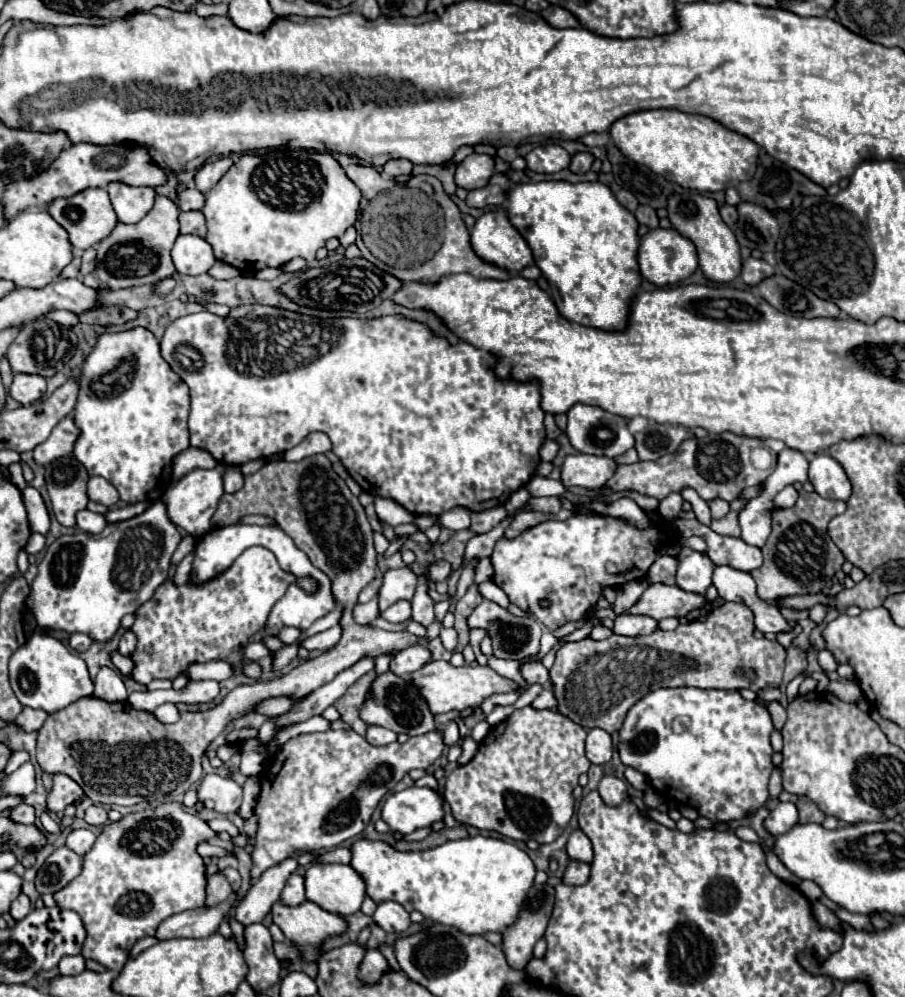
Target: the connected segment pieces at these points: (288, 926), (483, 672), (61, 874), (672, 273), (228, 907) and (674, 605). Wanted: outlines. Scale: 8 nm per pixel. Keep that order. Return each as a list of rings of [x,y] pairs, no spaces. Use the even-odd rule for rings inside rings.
[[[276,902],[272,906],[272,916],[274,916],[274,924],[284,932],[284,936],[298,948],[300,958],[302,958],[302,970],[310,976],[316,978],[318,976],[318,958],[322,956],[322,944],[328,938],[334,936],[342,936],[348,930],[348,922],[332,912],[322,910],[320,906],[316,906],[314,902],[302,902],[298,906],[284,906],[280,902]]]
[[[436,660],[424,664],[424,668],[408,674],[410,684],[424,696],[428,708],[432,714],[442,714],[450,710],[464,710],[464,708],[478,708],[482,700],[486,700],[492,694],[510,692],[516,688],[516,684],[508,678],[502,678],[496,674],[490,666],[460,666],[454,668],[450,662]]]
[[[62,846],[56,848],[36,874],[36,890],[40,894],[54,894],[72,882],[82,870],[82,856]]]
[[[656,228],[656,230],[650,230],[640,240],[638,266],[640,266],[642,278],[646,278],[648,282],[652,282],[656,286],[672,286],[672,284],[688,278],[698,268],[696,248],[694,248],[694,244],[690,240],[682,238],[674,228],[670,228],[670,230]]]
[[[232,892],[228,896],[228,900],[224,900],[224,904],[218,904],[216,908],[194,908],[188,912],[180,912],[170,916],[168,920],[164,920],[158,930],[156,936],[160,940],[168,940],[168,938],[206,938],[218,932],[218,926],[222,924],[224,916],[232,914],[232,908],[238,902],[238,894]]]
[[[650,584],[638,598],[638,602],[628,610],[624,610],[624,614],[646,614],[656,620],[670,616],[682,618],[690,610],[702,606],[704,606],[702,594],[684,592],[678,586],[668,586],[668,584]]]

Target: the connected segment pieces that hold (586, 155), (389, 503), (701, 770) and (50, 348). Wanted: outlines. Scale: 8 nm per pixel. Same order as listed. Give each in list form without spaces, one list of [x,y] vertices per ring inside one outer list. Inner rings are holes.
[[[576,152],[576,154],[572,156],[570,170],[572,170],[572,172],[578,172],[578,174],[588,172],[590,166],[592,166],[592,162],[594,162],[594,156],[592,156],[590,152]]]
[[[378,496],[378,498],[374,500],[374,504],[376,504],[376,514],[378,514],[378,518],[384,520],[384,522],[388,522],[390,526],[398,526],[398,524],[408,524],[408,522],[412,522],[412,514],[410,514],[404,506],[396,504],[396,500],[380,498],[380,496]]]
[[[658,688],[658,690],[652,690],[648,692],[648,696],[642,696],[630,710],[628,710],[628,716],[624,718],[624,724],[620,728],[620,740],[618,740],[618,754],[620,754],[620,760],[624,766],[632,766],[636,768],[638,772],[642,772],[648,782],[656,788],[658,794],[662,796],[668,796],[668,798],[674,798],[674,800],[680,800],[680,802],[686,802],[690,806],[694,806],[698,810],[700,816],[712,820],[712,822],[730,822],[730,820],[740,820],[744,818],[750,810],[758,810],[766,804],[768,800],[768,778],[774,770],[774,764],[772,764],[772,744],[770,744],[770,734],[772,734],[774,726],[772,726],[772,720],[770,720],[770,712],[764,708],[764,706],[758,706],[756,702],[750,702],[750,700],[744,700],[740,696],[740,692],[736,690],[702,690],[702,688]],[[678,716],[688,716],[692,720],[692,726],[688,730],[684,730],[682,734],[674,734],[672,732],[672,722],[674,718]]]
[[[38,318],[34,322],[28,322],[16,340],[8,348],[8,362],[14,374],[38,374],[38,376],[54,376],[60,372],[60,366],[64,366],[70,360],[70,354],[74,352],[76,336],[70,328],[60,326],[48,318]]]

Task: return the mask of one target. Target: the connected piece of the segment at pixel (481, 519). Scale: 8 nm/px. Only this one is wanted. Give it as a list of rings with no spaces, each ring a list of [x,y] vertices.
[[[500,506],[500,508],[490,508],[490,510],[484,510],[484,512],[472,512],[470,530],[476,532],[476,534],[490,532],[490,530],[492,530],[494,526],[498,526],[504,518],[506,518],[504,506]]]

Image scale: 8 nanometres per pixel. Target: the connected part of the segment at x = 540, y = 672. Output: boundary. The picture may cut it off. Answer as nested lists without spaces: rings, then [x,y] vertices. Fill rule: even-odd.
[[[524,662],[522,666],[520,666],[520,672],[522,672],[522,676],[524,676],[524,680],[528,682],[528,684],[546,684],[548,680],[550,680],[550,676],[548,676],[548,670],[542,666],[542,662]]]

